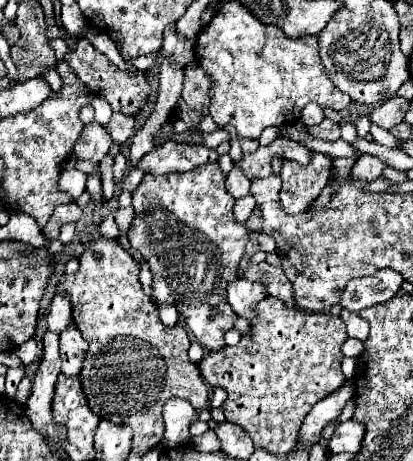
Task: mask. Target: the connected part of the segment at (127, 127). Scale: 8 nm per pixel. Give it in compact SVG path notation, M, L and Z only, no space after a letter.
M114 112L112 114L112 120L106 124L106 128L112 134L112 140L114 142L124 144L128 140L128 136L134 134L134 122L136 122L136 116Z

